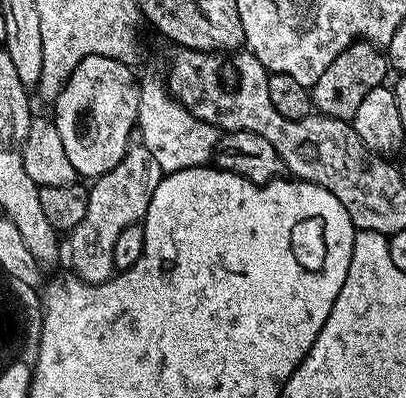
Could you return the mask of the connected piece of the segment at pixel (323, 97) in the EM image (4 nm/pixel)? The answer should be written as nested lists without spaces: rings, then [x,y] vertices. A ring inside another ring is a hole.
[[[360,40],[347,46],[336,57],[334,64],[318,76],[316,83],[310,87],[312,105],[319,113],[330,116],[334,120],[352,122],[355,113],[362,105],[362,100],[372,89],[385,85],[384,77],[390,74],[388,55],[377,43],[371,40]]]

